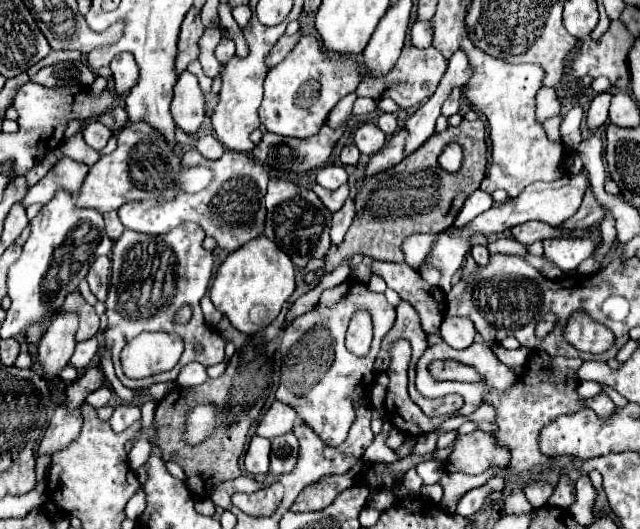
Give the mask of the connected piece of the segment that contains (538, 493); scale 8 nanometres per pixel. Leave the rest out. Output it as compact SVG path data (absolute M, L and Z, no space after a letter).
M530 482L530 484L526 484L524 486L524 494L526 494L526 498L528 498L528 502L532 504L532 508L542 508L542 506L546 506L548 504L548 498L552 496L552 488L548 486L548 482Z

